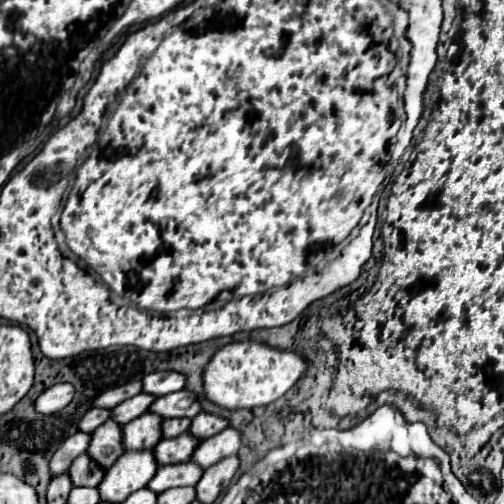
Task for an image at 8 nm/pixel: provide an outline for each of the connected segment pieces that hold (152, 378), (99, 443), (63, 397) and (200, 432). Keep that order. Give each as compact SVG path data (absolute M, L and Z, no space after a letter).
M160 371L142 379L142 391L160 397L160 395L184 389L184 383L186 383L184 375L174 371Z
M108 419L98 429L90 433L90 445L86 449L90 459L100 465L100 469L108 469L124 451L120 449L120 427Z
M56 383L38 395L34 409L42 415L58 413L72 401L72 395L74 395L74 387L70 383Z
M198 413L198 415L192 419L188 433L190 433L192 437L204 441L204 439L208 439L208 437L220 433L222 429L226 429L226 425L228 425L228 423L226 423L224 419L220 419L220 417L216 417L216 415Z

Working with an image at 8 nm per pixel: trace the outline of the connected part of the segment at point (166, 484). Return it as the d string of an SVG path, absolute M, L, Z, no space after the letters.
M192 461L164 465L164 467L158 467L156 475L152 477L152 481L146 487L154 493L162 493L172 487L196 485L196 481L200 479L200 473L202 473L202 469L196 469L196 465L192 465Z

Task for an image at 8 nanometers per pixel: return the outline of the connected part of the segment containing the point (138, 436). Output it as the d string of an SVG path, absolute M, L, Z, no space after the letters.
M144 413L138 419L122 427L122 447L124 451L144 451L152 449L160 437L160 417L154 413Z

